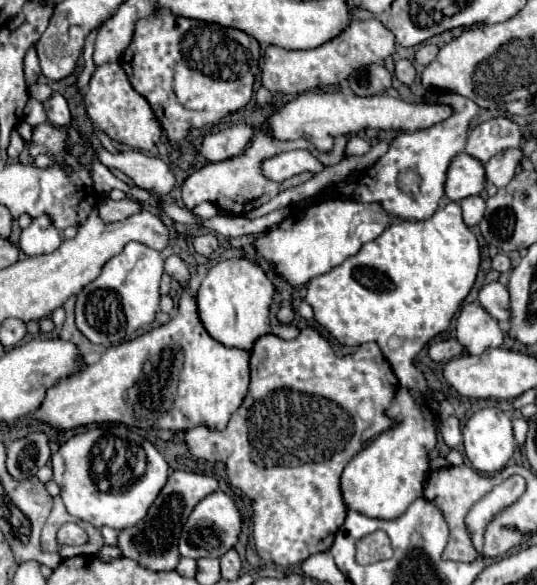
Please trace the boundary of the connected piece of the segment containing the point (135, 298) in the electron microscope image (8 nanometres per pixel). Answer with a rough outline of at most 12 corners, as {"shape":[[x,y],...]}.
{"shape":[[128,243],[76,297],[76,327],[118,345],[158,311],[164,259]]}

